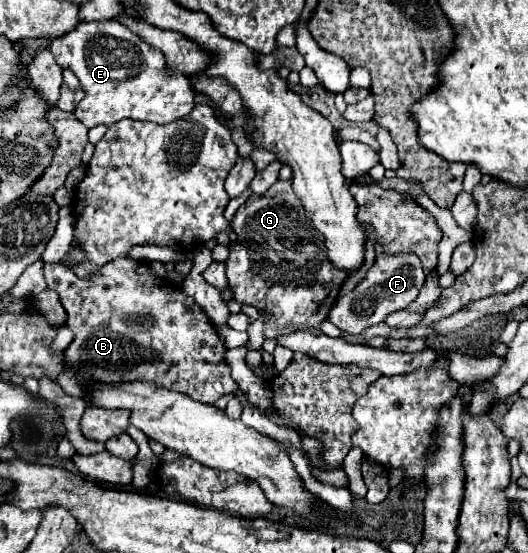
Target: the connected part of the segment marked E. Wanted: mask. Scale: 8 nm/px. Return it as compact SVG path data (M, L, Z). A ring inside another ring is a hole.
M118 20L104 22L80 22L68 34L50 42L50 52L62 68L70 68L84 90L84 98L76 106L74 114L92 128L98 124L114 124L118 120L148 120L154 124L170 124L184 118L194 108L192 90L184 74L168 78L164 74L164 58L158 50L152 50L146 42L140 42Z

